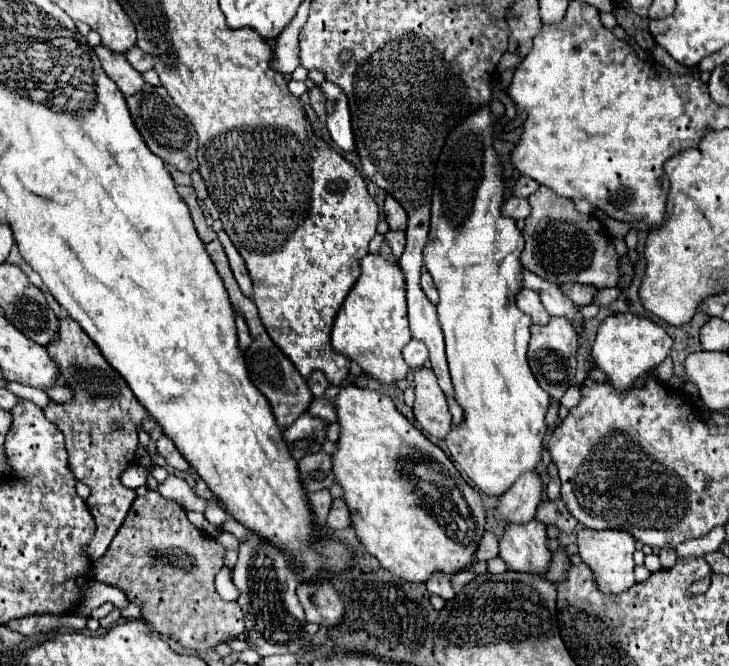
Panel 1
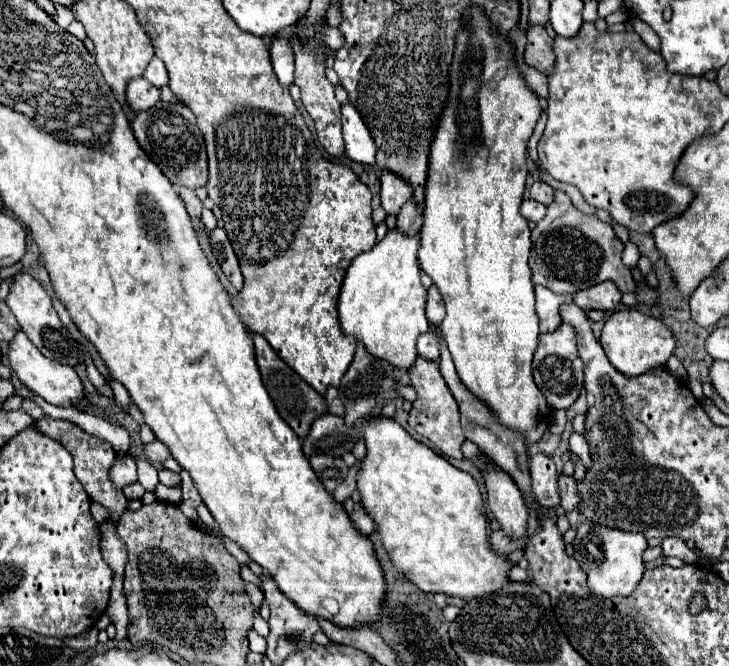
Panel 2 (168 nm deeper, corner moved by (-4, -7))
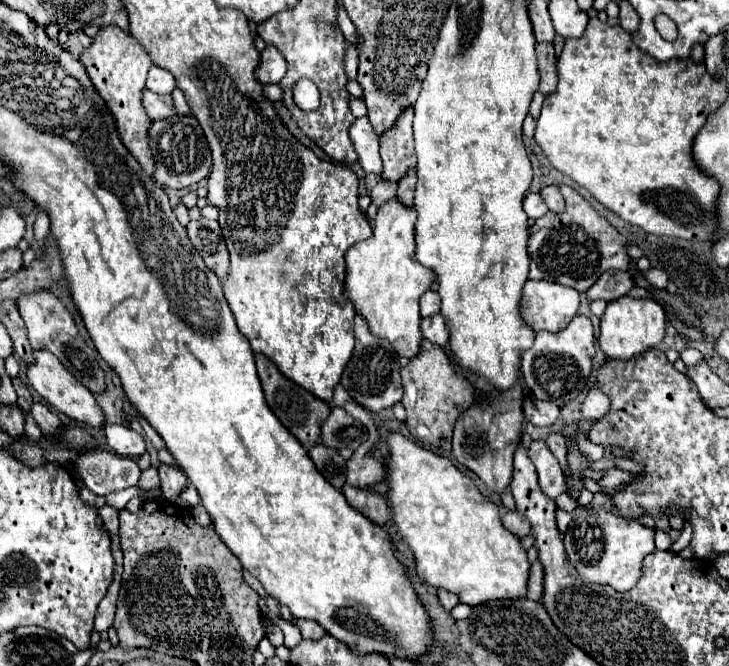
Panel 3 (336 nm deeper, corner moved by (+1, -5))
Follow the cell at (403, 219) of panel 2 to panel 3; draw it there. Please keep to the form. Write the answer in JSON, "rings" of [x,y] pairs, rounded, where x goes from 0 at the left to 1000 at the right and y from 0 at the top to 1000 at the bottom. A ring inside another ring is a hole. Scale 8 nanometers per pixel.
{"rings":[[[568,255],[560,258],[549,273],[546,273],[546,291],[543,291],[543,300],[554,309],[565,309],[568,303],[568,279],[571,279],[571,261]]]}

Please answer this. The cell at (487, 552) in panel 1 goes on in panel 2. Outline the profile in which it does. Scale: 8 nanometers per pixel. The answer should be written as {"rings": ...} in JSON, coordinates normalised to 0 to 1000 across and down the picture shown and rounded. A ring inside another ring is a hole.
{"rings":[[[682,796],[674,805],[674,820],[682,832],[701,832],[704,826],[720,823],[720,817],[723,817],[723,805],[720,805],[720,811],[698,811],[698,805],[693,805],[690,796]]]}

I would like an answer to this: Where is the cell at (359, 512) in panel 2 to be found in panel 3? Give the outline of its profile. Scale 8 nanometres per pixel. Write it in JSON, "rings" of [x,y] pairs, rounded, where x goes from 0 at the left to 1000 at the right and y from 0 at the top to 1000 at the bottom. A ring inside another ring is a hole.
{"rings":[[[472,727],[469,739],[472,739],[477,757],[486,766],[499,772],[502,778],[508,778],[519,790],[529,787],[529,781],[535,775],[535,766],[532,766],[532,757],[524,751],[521,742],[505,739],[505,736],[494,736],[494,733],[486,733],[486,730],[477,730],[477,727]]]}

